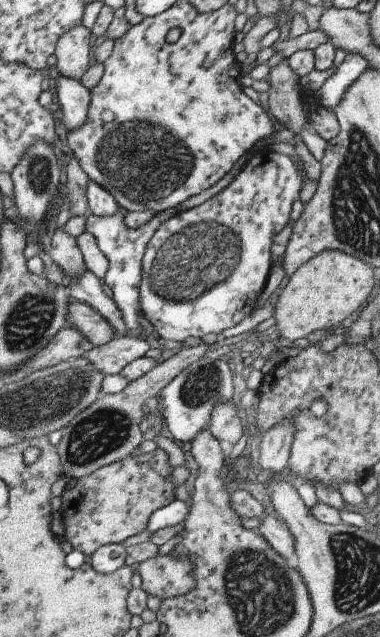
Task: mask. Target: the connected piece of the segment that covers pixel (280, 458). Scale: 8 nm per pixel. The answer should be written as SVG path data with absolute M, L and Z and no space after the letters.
M287 417L264 432L259 450L263 469L279 474L288 465L295 431L294 418Z

